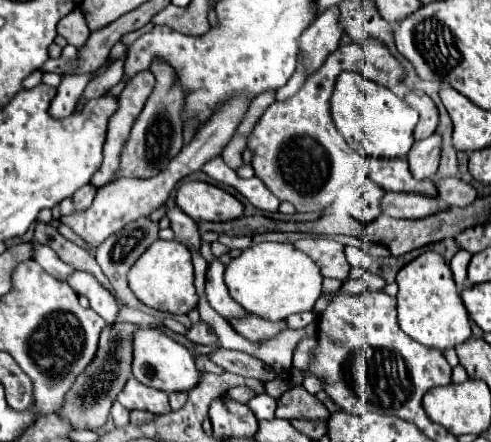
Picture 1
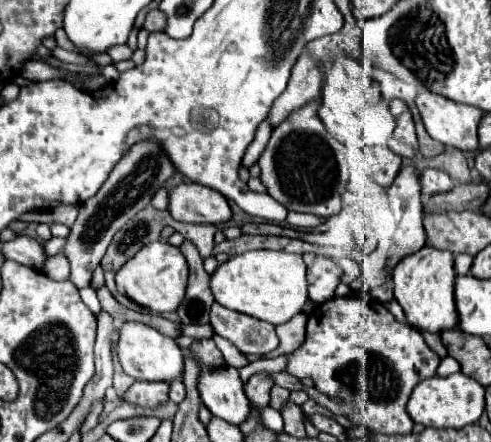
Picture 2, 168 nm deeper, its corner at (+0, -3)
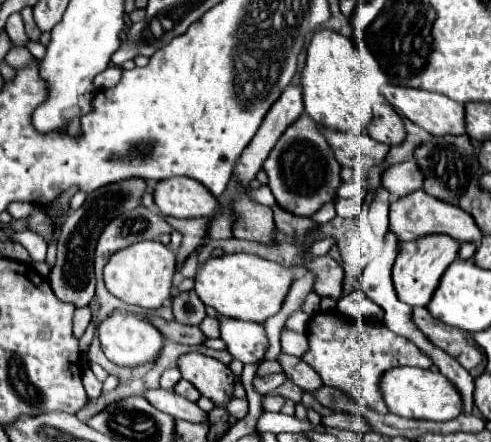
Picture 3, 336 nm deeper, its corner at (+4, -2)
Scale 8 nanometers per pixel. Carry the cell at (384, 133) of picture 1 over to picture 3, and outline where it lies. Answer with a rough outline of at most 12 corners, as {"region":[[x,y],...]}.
{"region":[[314,33],[300,73],[304,111],[360,133],[386,79],[366,45]]}

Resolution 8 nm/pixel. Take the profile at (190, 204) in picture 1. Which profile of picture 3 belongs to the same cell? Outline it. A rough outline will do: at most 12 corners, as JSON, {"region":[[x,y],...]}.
{"region":[[194,179],[156,183],[164,215],[204,217],[216,197]]}

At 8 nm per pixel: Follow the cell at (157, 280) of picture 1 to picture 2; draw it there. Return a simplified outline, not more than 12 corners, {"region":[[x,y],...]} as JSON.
{"region":[[168,242],[144,246],[116,274],[118,292],[176,312],[188,264]]}

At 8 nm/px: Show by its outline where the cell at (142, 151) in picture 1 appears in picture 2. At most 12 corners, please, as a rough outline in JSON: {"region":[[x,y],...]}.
{"region":[[156,140],[128,148],[80,206],[64,256],[88,286],[112,236],[174,166]]}

